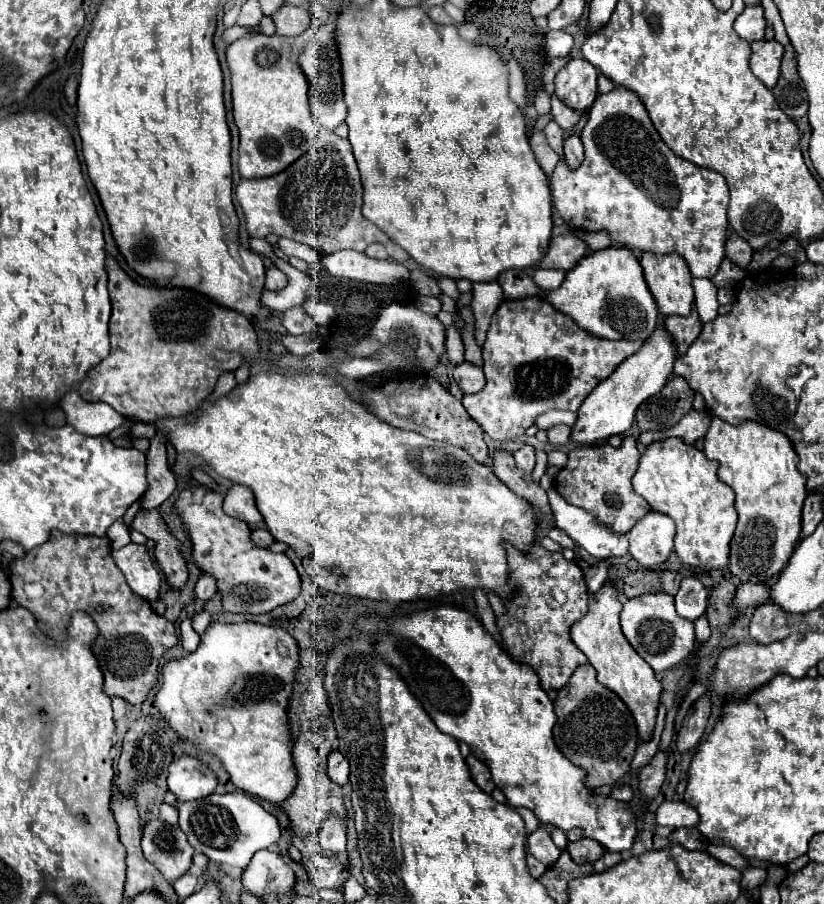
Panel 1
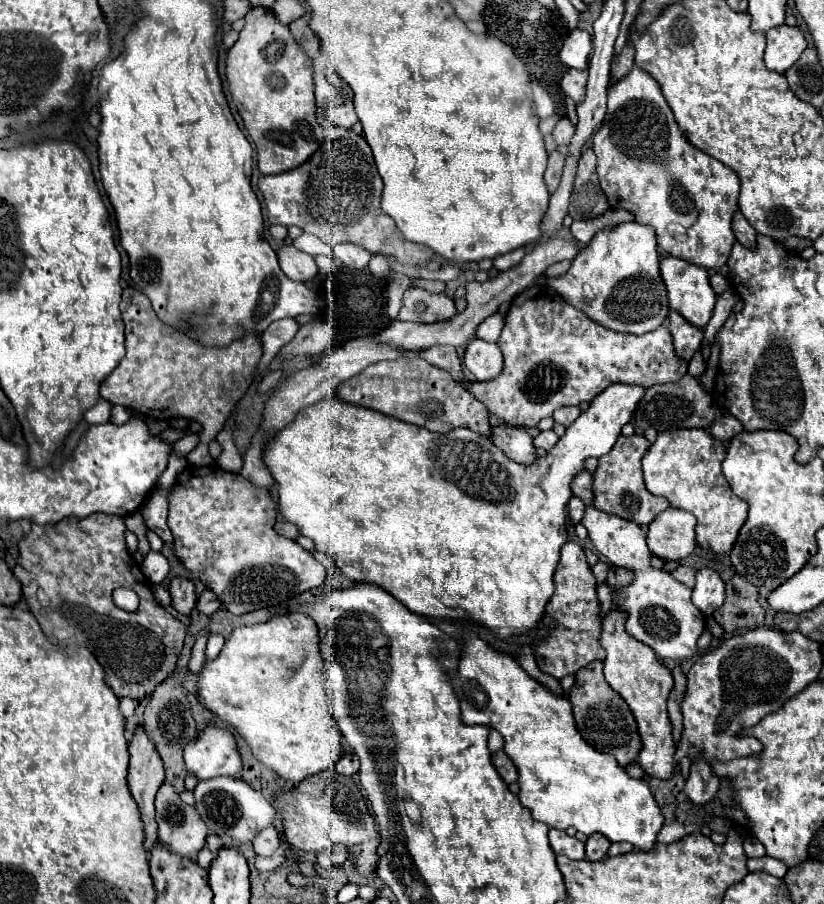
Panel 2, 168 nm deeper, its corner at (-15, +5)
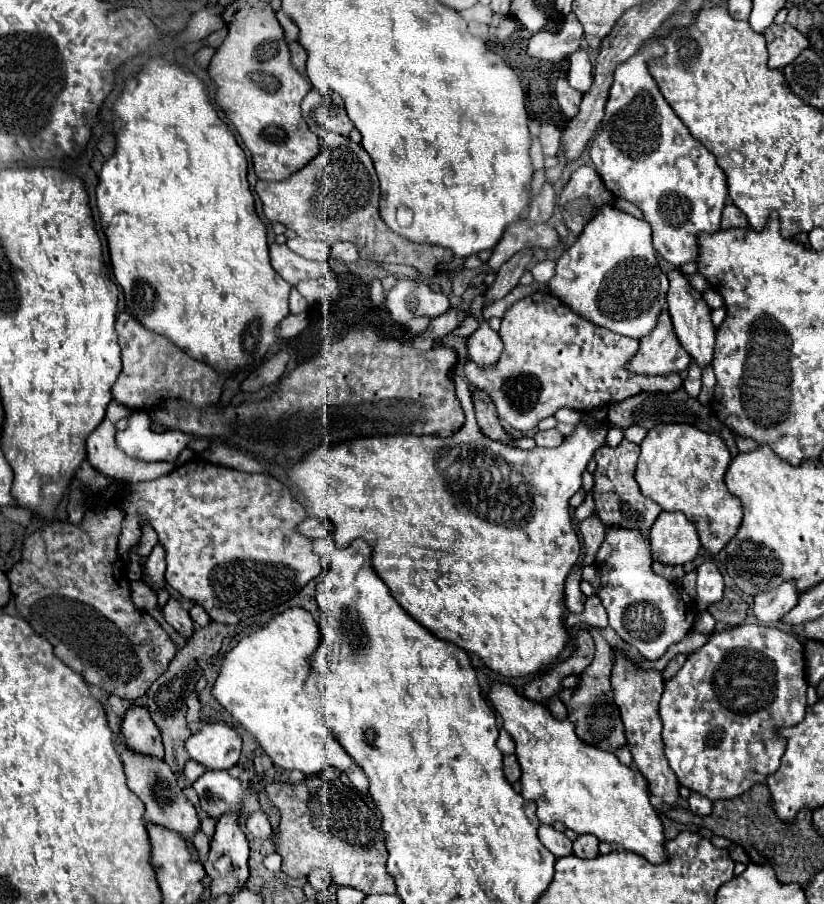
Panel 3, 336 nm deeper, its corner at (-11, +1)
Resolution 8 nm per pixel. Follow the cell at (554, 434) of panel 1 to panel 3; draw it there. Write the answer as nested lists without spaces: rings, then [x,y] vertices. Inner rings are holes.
[[[559,408],[553,416],[555,416],[557,422],[563,422],[563,424],[579,424],[581,418],[583,418],[581,412],[571,410],[571,408]]]

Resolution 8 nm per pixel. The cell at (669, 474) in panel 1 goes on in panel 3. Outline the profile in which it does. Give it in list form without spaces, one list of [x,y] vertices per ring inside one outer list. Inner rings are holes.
[[[661,424],[661,426],[651,428],[647,432],[647,438],[641,442],[641,454],[639,454],[635,478],[641,486],[643,496],[649,496],[651,500],[659,502],[663,510],[683,512],[687,520],[695,524],[701,546],[715,554],[721,548],[725,548],[727,542],[735,536],[735,532],[739,530],[741,518],[743,518],[743,508],[739,500],[735,500],[735,496],[727,492],[725,482],[723,482],[723,474],[727,470],[729,460],[731,460],[731,454],[721,438],[713,434],[705,434],[703,430],[691,428],[687,424]]]

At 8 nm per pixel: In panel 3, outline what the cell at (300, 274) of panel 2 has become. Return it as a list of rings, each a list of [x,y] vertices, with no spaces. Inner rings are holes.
[[[273,244],[269,246],[269,254],[271,254],[271,266],[275,268],[275,272],[287,280],[291,286],[295,286],[301,280],[309,280],[309,278],[321,278],[325,274],[329,274],[329,264],[327,262],[313,262],[313,260],[305,260],[301,256],[297,256],[295,252],[291,252],[285,244]]]

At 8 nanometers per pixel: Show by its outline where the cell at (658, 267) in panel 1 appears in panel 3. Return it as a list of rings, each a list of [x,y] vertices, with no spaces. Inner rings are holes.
[[[681,270],[667,272],[667,278],[669,278],[667,304],[669,304],[669,314],[671,314],[671,320],[673,320],[673,328],[679,336],[679,342],[683,344],[683,348],[703,368],[703,366],[711,364],[713,348],[715,348],[715,328],[711,324],[711,308],[703,300],[703,294],[689,284],[687,276]]]

